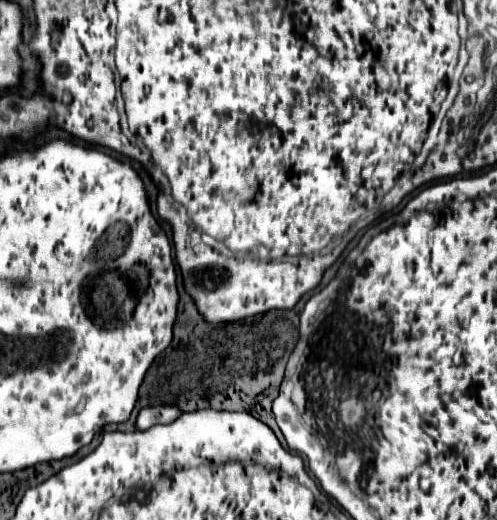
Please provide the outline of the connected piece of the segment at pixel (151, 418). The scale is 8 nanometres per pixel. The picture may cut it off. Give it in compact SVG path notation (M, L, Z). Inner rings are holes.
M150 406L150 408L140 410L138 420L136 420L136 428L146 430L146 428L156 426L156 424L170 424L180 414L182 414L182 410L178 406Z

